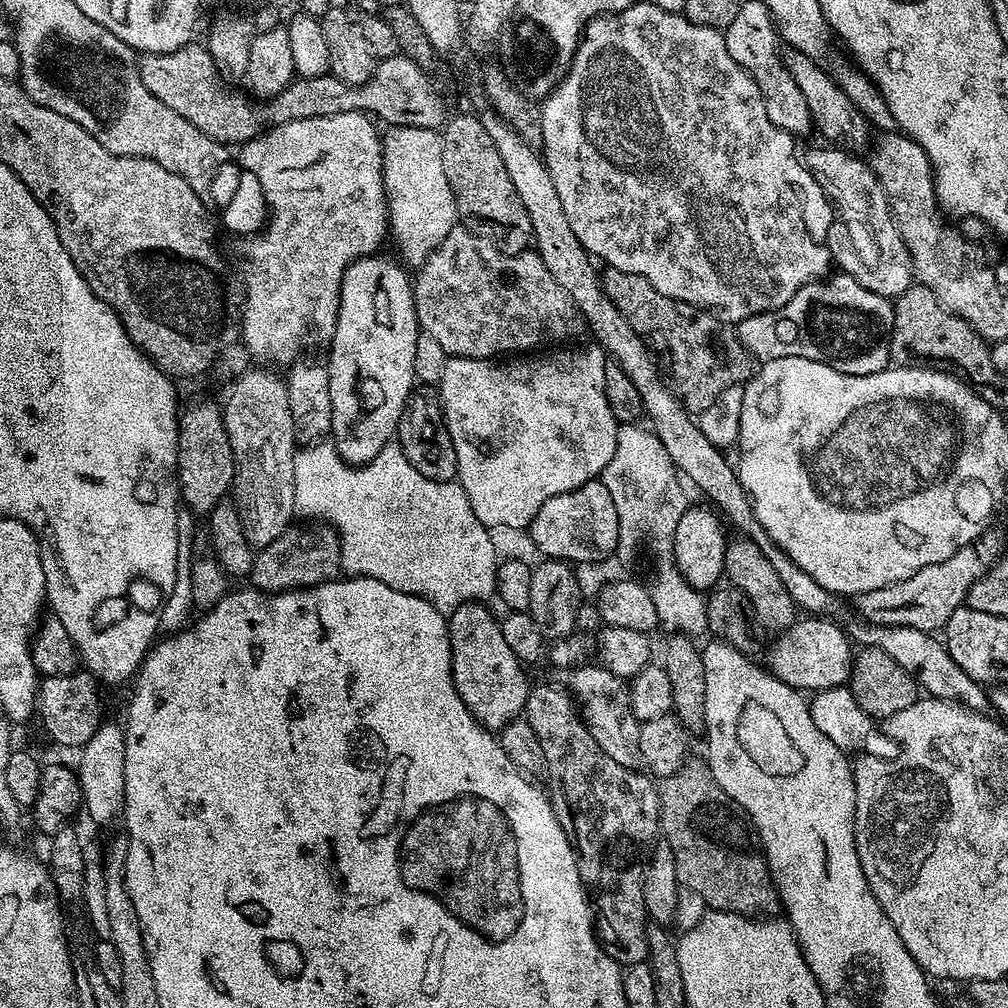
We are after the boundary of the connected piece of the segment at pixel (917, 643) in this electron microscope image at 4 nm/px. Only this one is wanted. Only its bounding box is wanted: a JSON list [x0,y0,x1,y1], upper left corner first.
[846,618,990,713]

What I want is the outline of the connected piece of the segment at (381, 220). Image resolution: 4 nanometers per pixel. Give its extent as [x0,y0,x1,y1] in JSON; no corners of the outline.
[239,112,389,365]

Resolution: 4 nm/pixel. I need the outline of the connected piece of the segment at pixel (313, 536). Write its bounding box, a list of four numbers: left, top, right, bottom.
[250,522,342,592]

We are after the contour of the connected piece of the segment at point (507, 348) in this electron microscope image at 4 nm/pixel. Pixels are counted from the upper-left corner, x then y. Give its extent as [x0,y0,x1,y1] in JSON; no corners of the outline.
[414,226,585,360]

